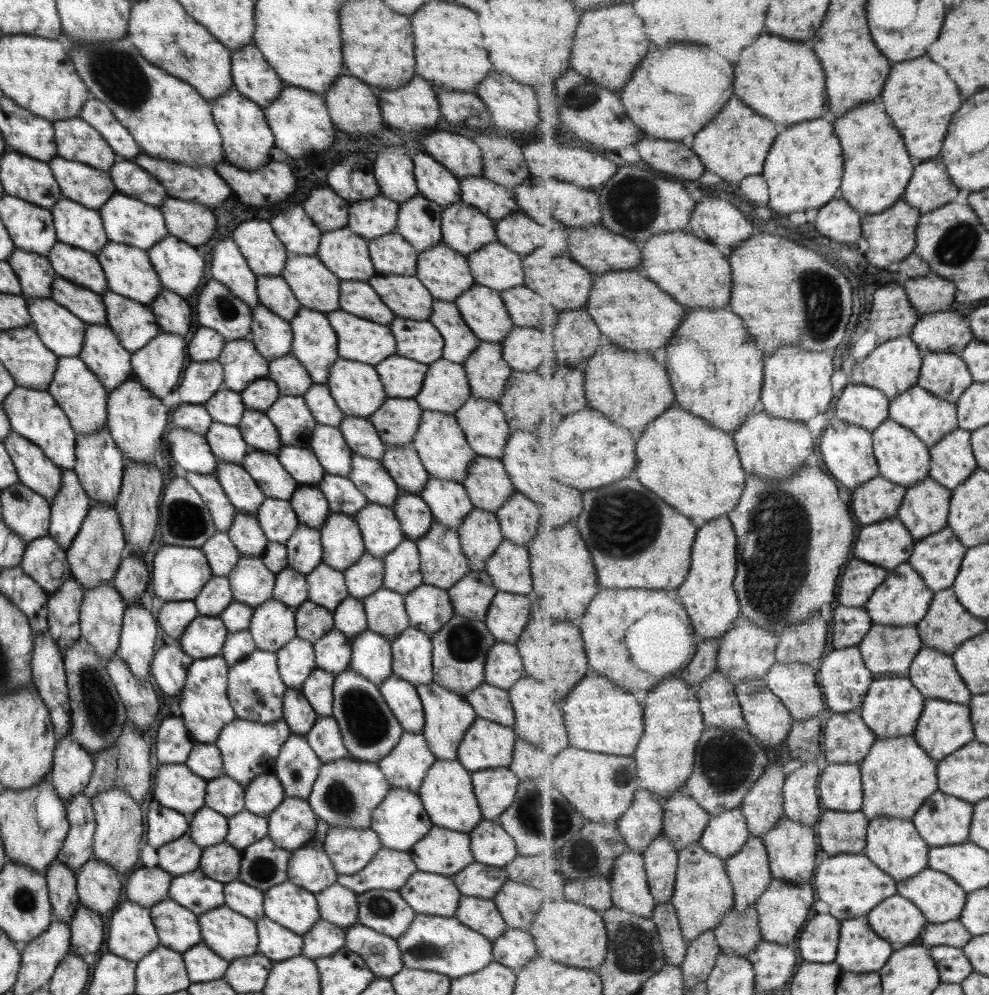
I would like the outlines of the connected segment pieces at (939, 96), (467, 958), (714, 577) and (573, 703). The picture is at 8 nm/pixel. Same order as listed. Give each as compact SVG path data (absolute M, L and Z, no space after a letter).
M927 56L895 64L893 74L889 76L889 82L885 86L883 100L885 112L893 118L893 122L897 122L901 134L905 134L909 154L922 161L937 156L943 150L943 140L947 136L953 114L963 104L963 96L957 84L949 78L947 70Z
M414 914L407 930L395 939L402 966L413 970L427 970L450 979L476 973L492 961L492 941L469 930L454 917Z
M726 515L699 528L692 552L692 569L675 598L681 598L692 619L697 638L721 638L728 633L741 615L740 599L735 587L739 559L738 536Z
M593 674L587 676L563 702L570 746L601 754L634 757L644 737L644 704L640 696L623 692L617 683Z

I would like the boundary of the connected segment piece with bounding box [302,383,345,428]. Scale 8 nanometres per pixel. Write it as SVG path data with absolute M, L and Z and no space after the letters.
M312 383L302 397L316 424L338 428L345 416L325 385Z

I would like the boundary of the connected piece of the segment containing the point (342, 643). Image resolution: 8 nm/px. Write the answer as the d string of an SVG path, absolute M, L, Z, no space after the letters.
M331 629L312 644L317 669L333 676L348 669L351 654L351 641L338 630Z

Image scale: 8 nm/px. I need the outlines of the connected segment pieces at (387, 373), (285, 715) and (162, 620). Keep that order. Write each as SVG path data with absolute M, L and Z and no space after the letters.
M393 353L388 358L381 360L374 370L387 397L413 399L422 387L427 365L411 362L403 356Z
M288 688L282 700L282 719L291 733L304 736L311 730L317 715L300 690Z
M164 601L157 614L156 623L166 640L175 640L183 634L185 627L197 616L193 601Z

